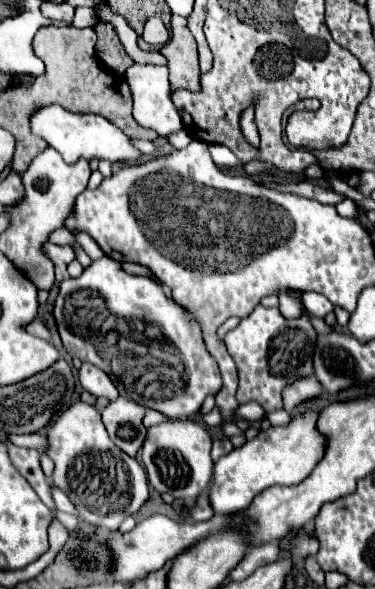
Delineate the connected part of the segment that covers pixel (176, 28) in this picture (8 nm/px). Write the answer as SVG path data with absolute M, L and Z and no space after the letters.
M172 16L170 20L172 36L168 44L164 44L160 52L166 54L172 92L178 88L198 90L200 88L200 68L198 68L198 52L194 36L186 26L186 18Z

